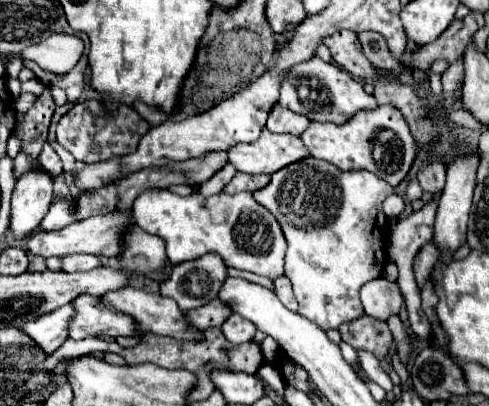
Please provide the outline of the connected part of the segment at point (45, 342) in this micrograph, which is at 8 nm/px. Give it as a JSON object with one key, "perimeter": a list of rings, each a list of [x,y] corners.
{"perimeter":[[[68,304],[56,308],[48,316],[38,316],[38,320],[22,324],[22,332],[26,332],[46,354],[52,354],[68,338],[68,320],[72,316],[74,308]]]}

